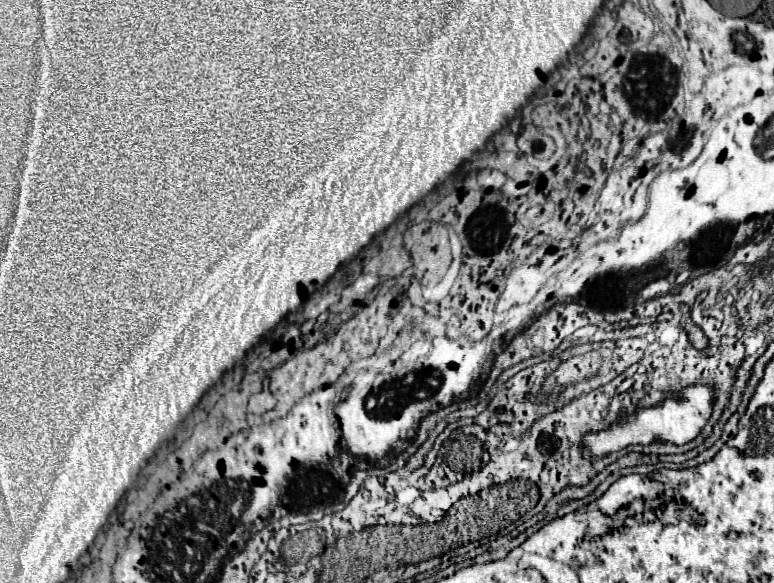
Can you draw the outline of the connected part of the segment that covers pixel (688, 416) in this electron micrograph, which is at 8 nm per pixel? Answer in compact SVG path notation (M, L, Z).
M702 384L688 386L688 388L682 390L682 396L680 396L682 400L676 394L672 394L660 406L652 406L652 408L646 408L646 410L636 408L634 412L622 414L624 424L616 422L608 430L602 430L602 432L596 432L596 434L590 432L590 434L586 434L584 442L592 450L594 456L606 456L606 454L616 452L620 448L626 448L628 444L650 444L652 440L674 442L674 444L682 446L686 442L694 440L698 436L700 428L710 418L712 394L714 394L714 390L710 386L702 386Z

